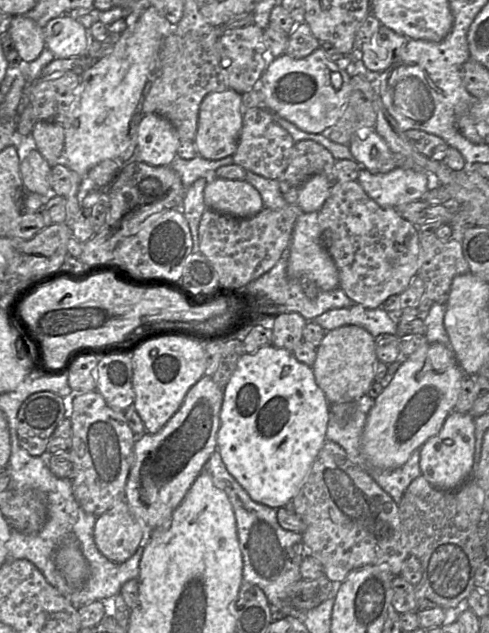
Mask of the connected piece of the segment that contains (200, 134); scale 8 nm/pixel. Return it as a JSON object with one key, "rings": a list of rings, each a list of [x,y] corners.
{"rings":[[[232,89],[209,93],[199,108],[196,136],[193,140],[196,155],[207,160],[220,160],[233,156],[242,129],[241,95]]]}

